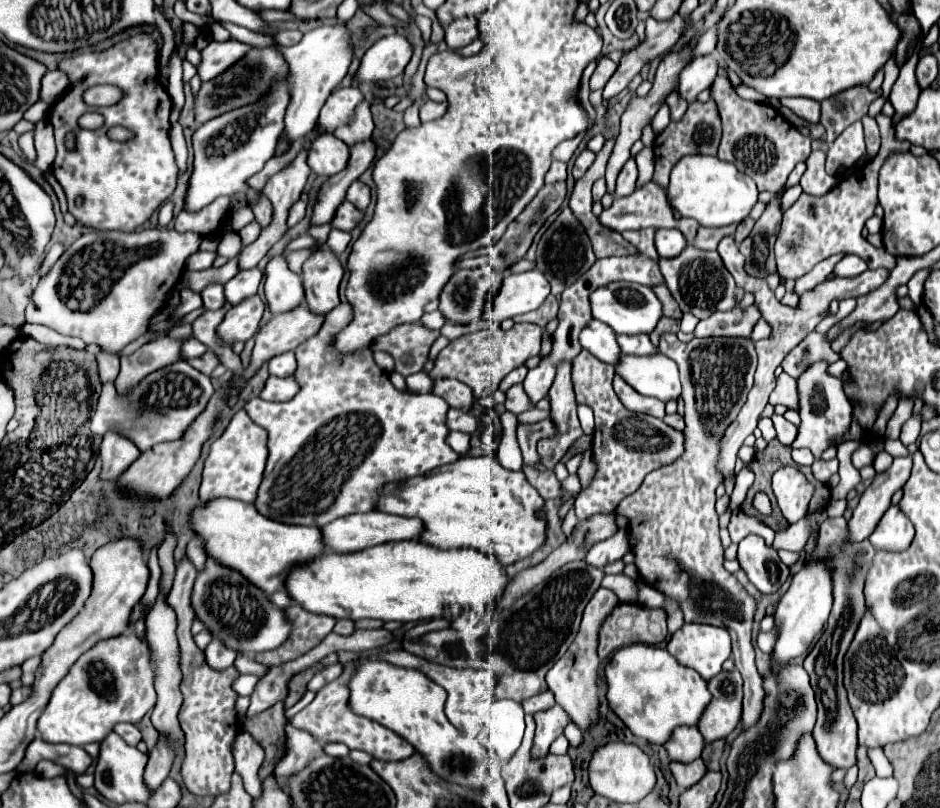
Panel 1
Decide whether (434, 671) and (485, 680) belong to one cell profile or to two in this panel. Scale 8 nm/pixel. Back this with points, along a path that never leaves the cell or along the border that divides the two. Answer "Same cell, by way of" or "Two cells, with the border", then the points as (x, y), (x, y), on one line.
Same cell, by way of (487, 678)

